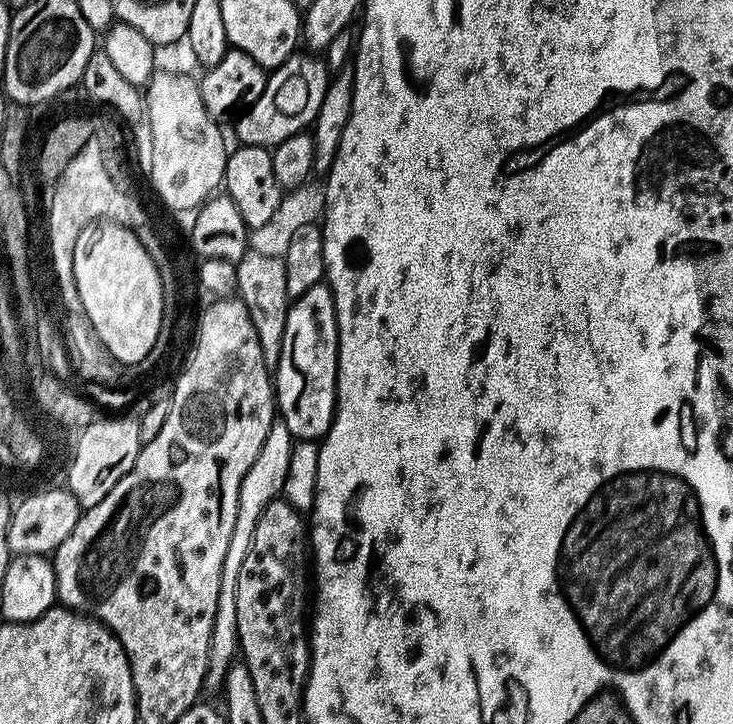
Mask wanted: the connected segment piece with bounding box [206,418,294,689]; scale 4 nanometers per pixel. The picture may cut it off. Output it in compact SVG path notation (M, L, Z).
M275 419L270 426L270 434L266 434L266 442L262 442L262 450L258 450L258 458L254 458L250 470L242 478L242 486L238 490L238 514L234 518L234 534L230 534L230 546L226 546L226 558L222 562L222 586L218 590L218 610L214 614L214 630L210 638L210 654L208 655L209 689L219 689L228 667L237 659L240 639L236 633L238 626L238 570L242 570L242 561L246 559L246 550L250 550L250 542L254 538L254 530L258 527L258 518L262 518L262 510L270 506L284 491L284 483L290 474L290 458L294 441L290 430L286 430L286 422Z

